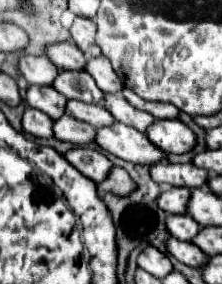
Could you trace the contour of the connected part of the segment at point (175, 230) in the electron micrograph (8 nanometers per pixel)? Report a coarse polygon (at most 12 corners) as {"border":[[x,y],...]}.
{"border":[[166,215],[166,229],[192,241],[200,225],[190,215]]}

